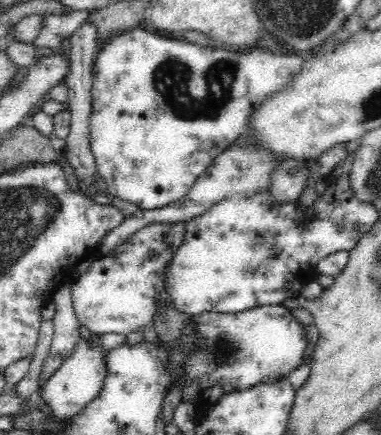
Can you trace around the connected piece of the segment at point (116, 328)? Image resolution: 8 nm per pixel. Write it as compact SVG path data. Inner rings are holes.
M155 223L138 230L126 242L118 244L106 255L95 258L94 262L72 277L72 303L81 326L86 326L92 333L100 334L136 334L143 332L145 326L155 322L155 316L162 309L174 309L168 295L165 274L171 258L185 241L186 223Z

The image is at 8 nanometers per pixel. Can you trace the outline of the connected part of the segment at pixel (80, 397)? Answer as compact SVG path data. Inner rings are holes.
M83 338L74 349L73 354L58 368L58 371L42 387L42 398L51 408L56 418L72 418L74 414L82 412L86 404L100 392L102 380L106 376L106 363L104 354L100 352L98 338L90 343L90 339Z

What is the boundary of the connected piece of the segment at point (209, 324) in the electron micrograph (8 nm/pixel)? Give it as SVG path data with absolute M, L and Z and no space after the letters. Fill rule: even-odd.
M266 305L237 313L202 313L192 317L193 322L197 324L197 332L203 336L203 341L187 360L181 384L198 382L202 389L206 389L220 382L224 386L224 392L248 390L258 382L270 384L280 376L287 377L293 368L304 364L302 358L306 354L306 343L309 342L306 338L306 329L283 305Z

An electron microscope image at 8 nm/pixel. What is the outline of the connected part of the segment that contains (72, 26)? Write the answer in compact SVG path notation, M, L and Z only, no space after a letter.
M86 10L72 11L64 16L44 15L43 27L38 38L33 42L44 51L57 51L62 49L66 40L81 27L81 24L88 18Z

